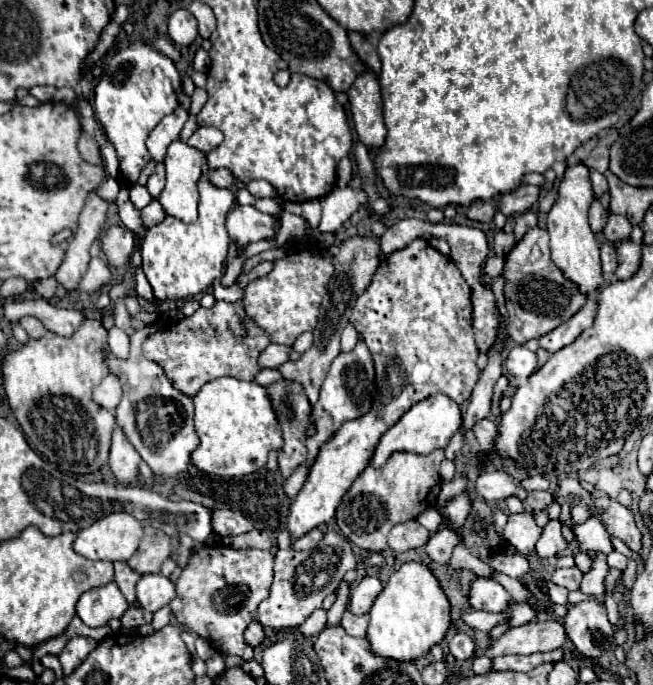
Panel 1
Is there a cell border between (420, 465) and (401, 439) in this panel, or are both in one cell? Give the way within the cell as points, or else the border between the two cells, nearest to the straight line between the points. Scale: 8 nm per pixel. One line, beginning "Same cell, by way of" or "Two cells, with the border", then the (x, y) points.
Two cells, with the border (369, 465), (374, 466), (374, 468), (381, 468), (388, 461), (388, 458), (396, 452), (411, 452), (412, 454), (427, 456), (437, 449), (444, 449)

